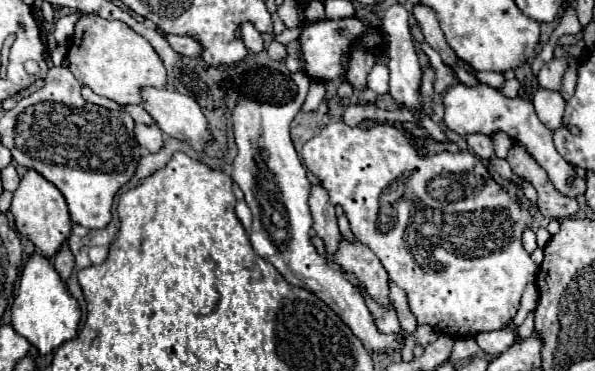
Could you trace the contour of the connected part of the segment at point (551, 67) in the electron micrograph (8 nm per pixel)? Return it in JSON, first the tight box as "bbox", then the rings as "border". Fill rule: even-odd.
{"bbox":[537,59,567,91],"border":[[[553,59],[551,63],[545,65],[545,69],[541,69],[537,73],[537,87],[549,89],[549,91],[559,91],[563,75],[565,75],[565,69],[567,69],[565,59]]]}

